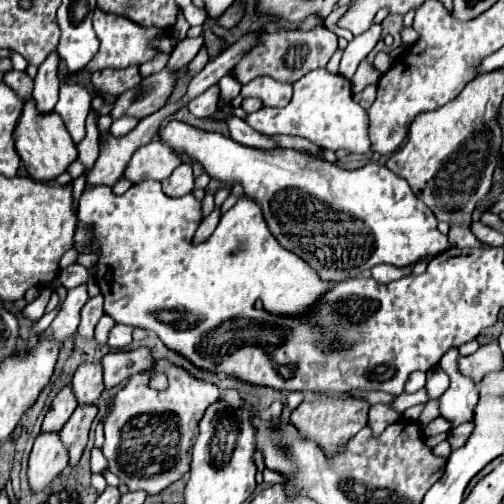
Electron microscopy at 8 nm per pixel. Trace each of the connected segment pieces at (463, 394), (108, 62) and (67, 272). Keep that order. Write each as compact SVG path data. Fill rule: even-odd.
M450 349L440 361L440 369L444 369L452 381L450 389L440 397L440 413L452 423L452 427L470 421L474 405L478 403L476 385L472 379L460 375L456 359L458 359L458 349Z
M100 9L94 11L94 31L100 39L100 51L90 61L88 71L98 71L98 69L104 69L104 67L122 69L122 67L128 67L128 65L134 65L134 63L142 65L142 63L150 61L156 55L156 51L150 47L150 41L158 39L164 33L162 29L142 27L142 25L136 25L136 23L128 21L126 17L110 15L110 13L104 13Z
M82 265L80 267L68 267L64 271L60 271L60 281L66 289L72 289L72 287L78 287L82 283L88 283L90 275L88 275L88 269L84 269Z

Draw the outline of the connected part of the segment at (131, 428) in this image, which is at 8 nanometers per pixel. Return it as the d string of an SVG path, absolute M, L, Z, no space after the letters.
M158 361L156 369L168 373L168 389L154 391L146 387L146 375L132 377L118 391L112 409L104 419L106 439L102 447L104 457L110 463L108 469L130 489L138 489L140 485L148 491L148 495L160 493L190 471L190 449L194 445L194 437L198 435L198 421L202 419L202 413L206 413L206 409L220 397L216 385L198 381L168 361Z

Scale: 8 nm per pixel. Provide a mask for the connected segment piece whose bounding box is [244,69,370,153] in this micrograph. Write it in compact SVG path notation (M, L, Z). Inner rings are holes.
M314 69L294 83L294 97L282 109L262 107L260 111L246 115L250 127L264 135L294 135L312 141L322 149L350 149L352 153L368 153L368 115L352 101L350 81L342 75L332 75L326 69Z

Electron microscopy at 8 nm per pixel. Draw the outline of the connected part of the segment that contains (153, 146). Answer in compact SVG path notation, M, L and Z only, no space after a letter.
M152 141L152 143L140 147L132 155L132 159L124 171L124 177L130 179L132 183L140 183L144 179L162 181L178 165L182 165L182 159L178 153L174 153L172 149L168 149L168 145L164 145L160 141Z

